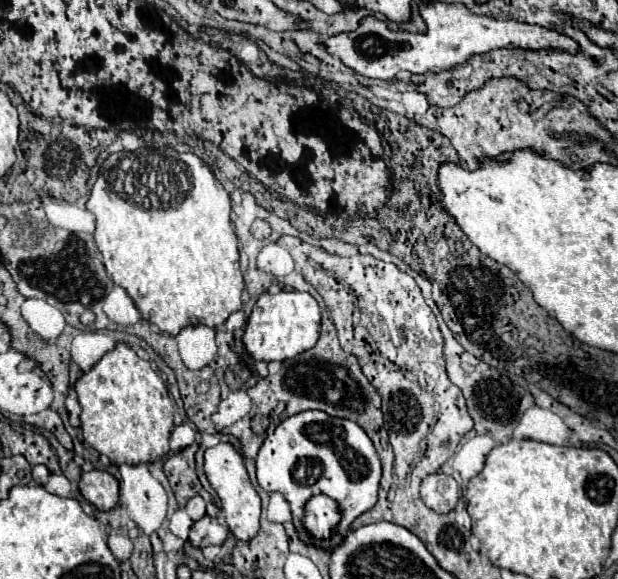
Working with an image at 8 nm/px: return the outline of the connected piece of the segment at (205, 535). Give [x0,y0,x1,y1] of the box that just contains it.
[188,516,228,548]

